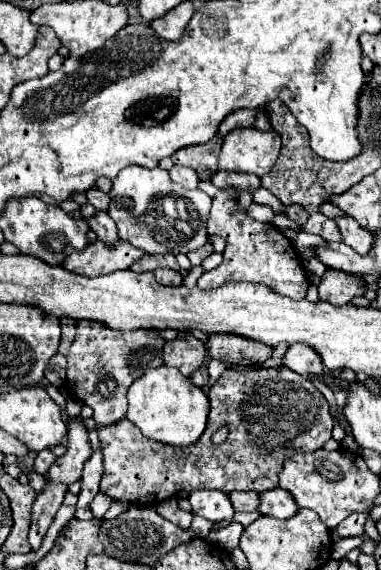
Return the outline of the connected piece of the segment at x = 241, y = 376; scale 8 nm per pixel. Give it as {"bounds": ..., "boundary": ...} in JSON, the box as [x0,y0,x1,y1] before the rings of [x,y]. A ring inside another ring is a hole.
{"bounds":[99,367,335,505],"boundary":[[[269,367],[257,371],[237,371],[227,369],[221,379],[209,391],[209,423],[197,443],[191,447],[171,447],[165,443],[151,441],[141,435],[139,427],[129,419],[121,419],[115,425],[99,429],[101,453],[103,453],[103,475],[99,491],[111,499],[127,501],[133,505],[157,505],[159,501],[169,499],[179,491],[197,491],[197,489],[219,489],[223,493],[231,491],[269,491],[277,487],[277,475],[283,467],[283,461],[297,451],[317,451],[331,439],[331,429],[335,419],[329,413],[327,399],[317,391],[317,387],[291,373],[283,367]],[[229,425],[231,433],[223,445],[213,445],[211,435],[221,427]]]}

